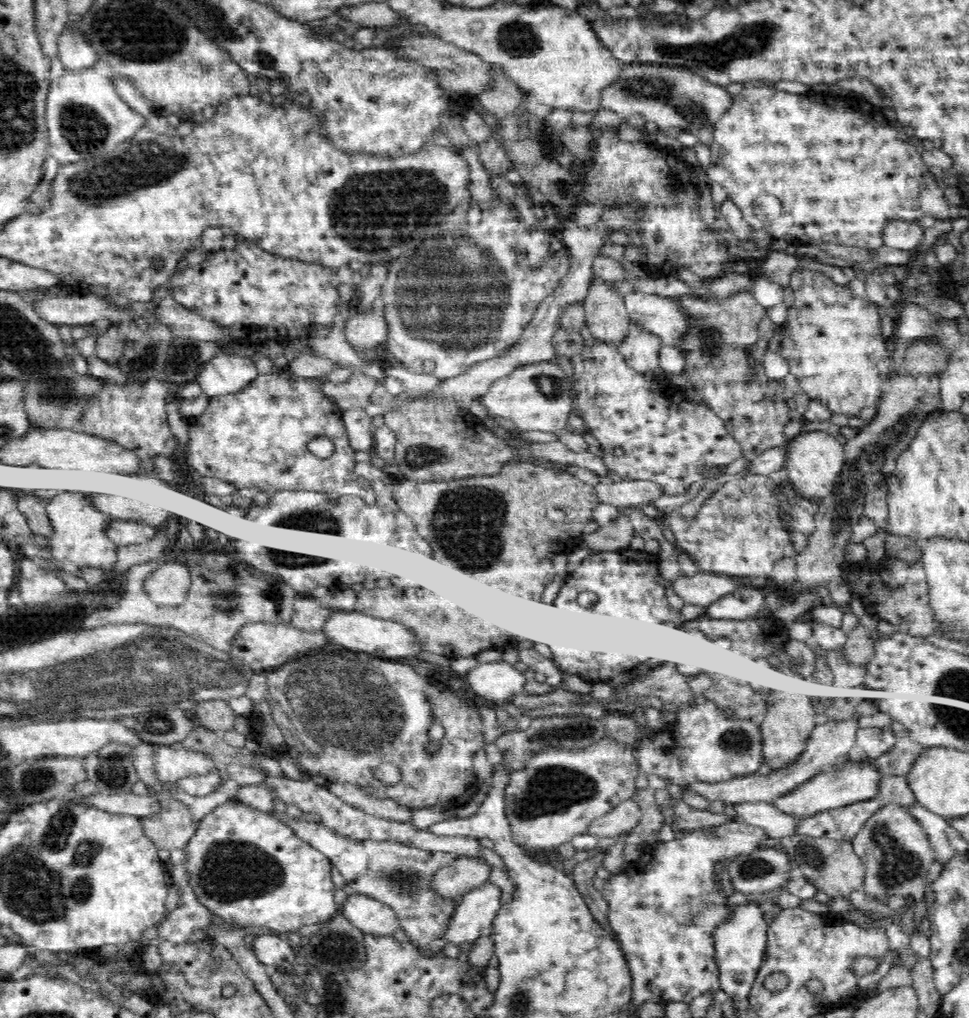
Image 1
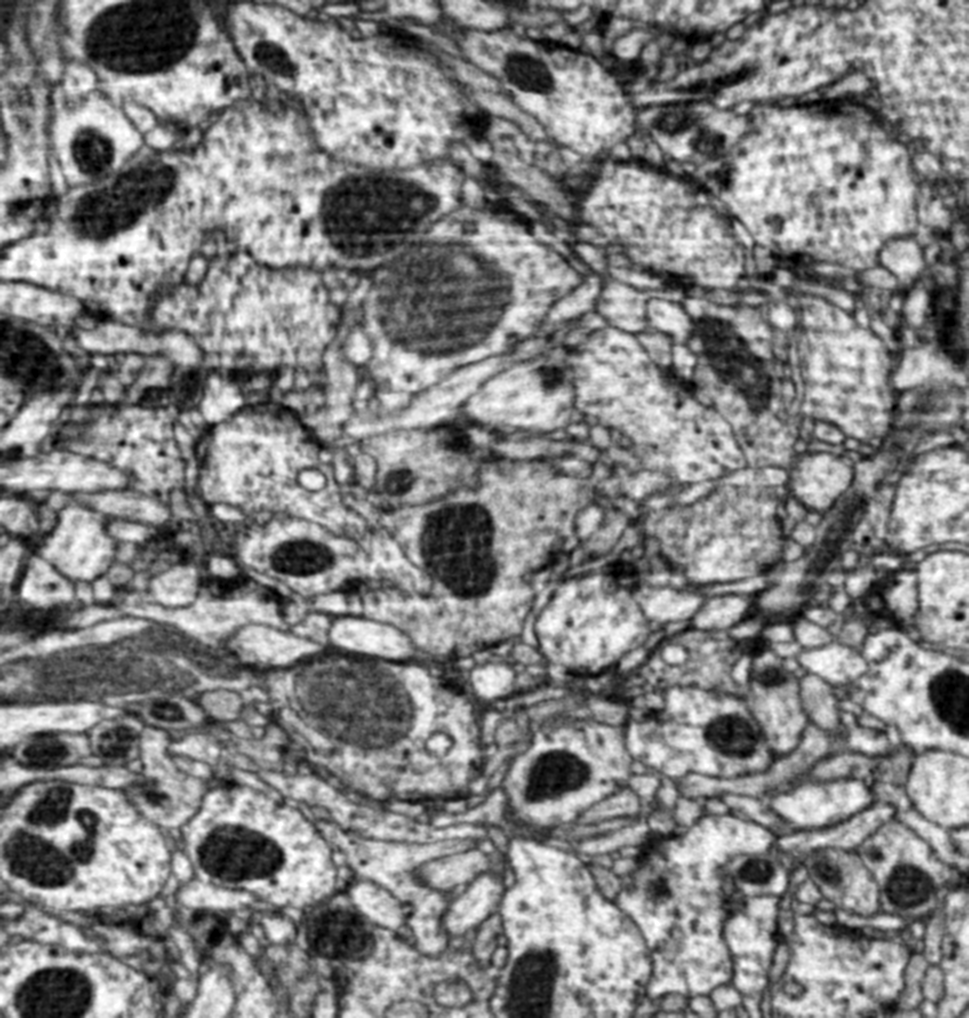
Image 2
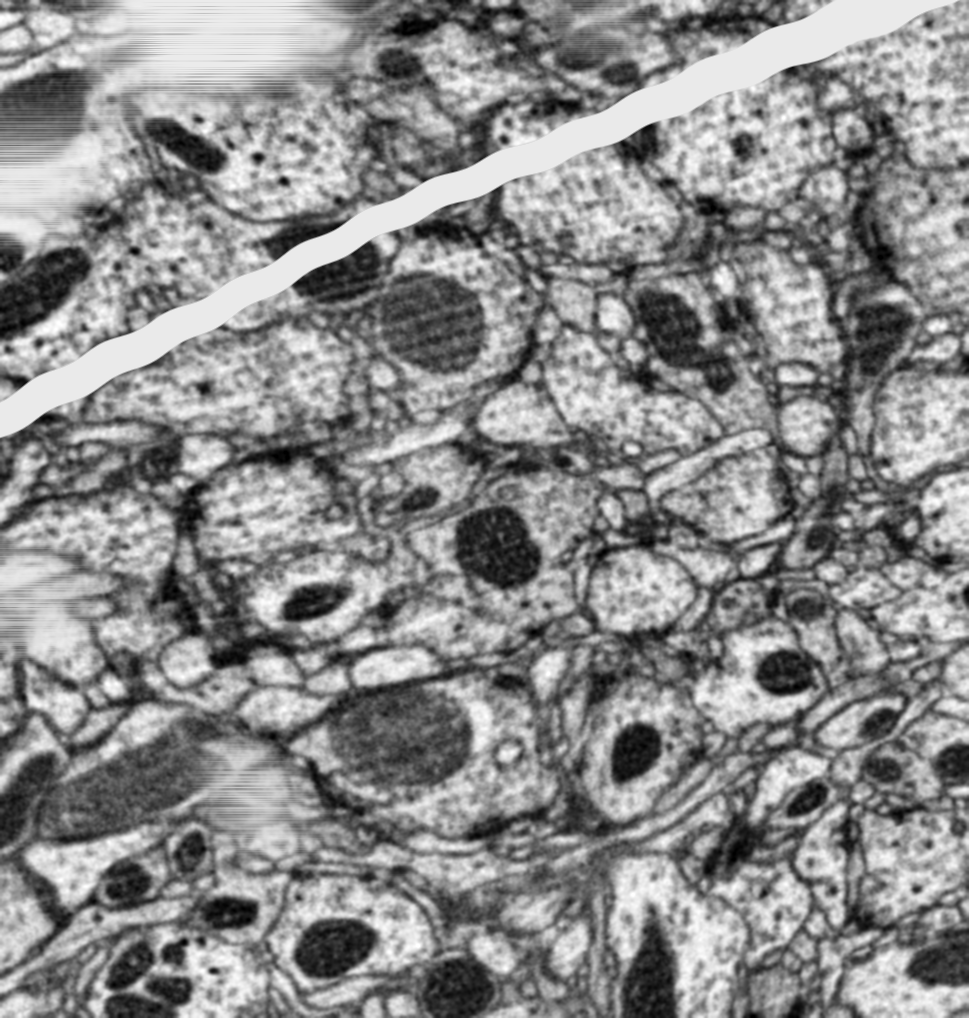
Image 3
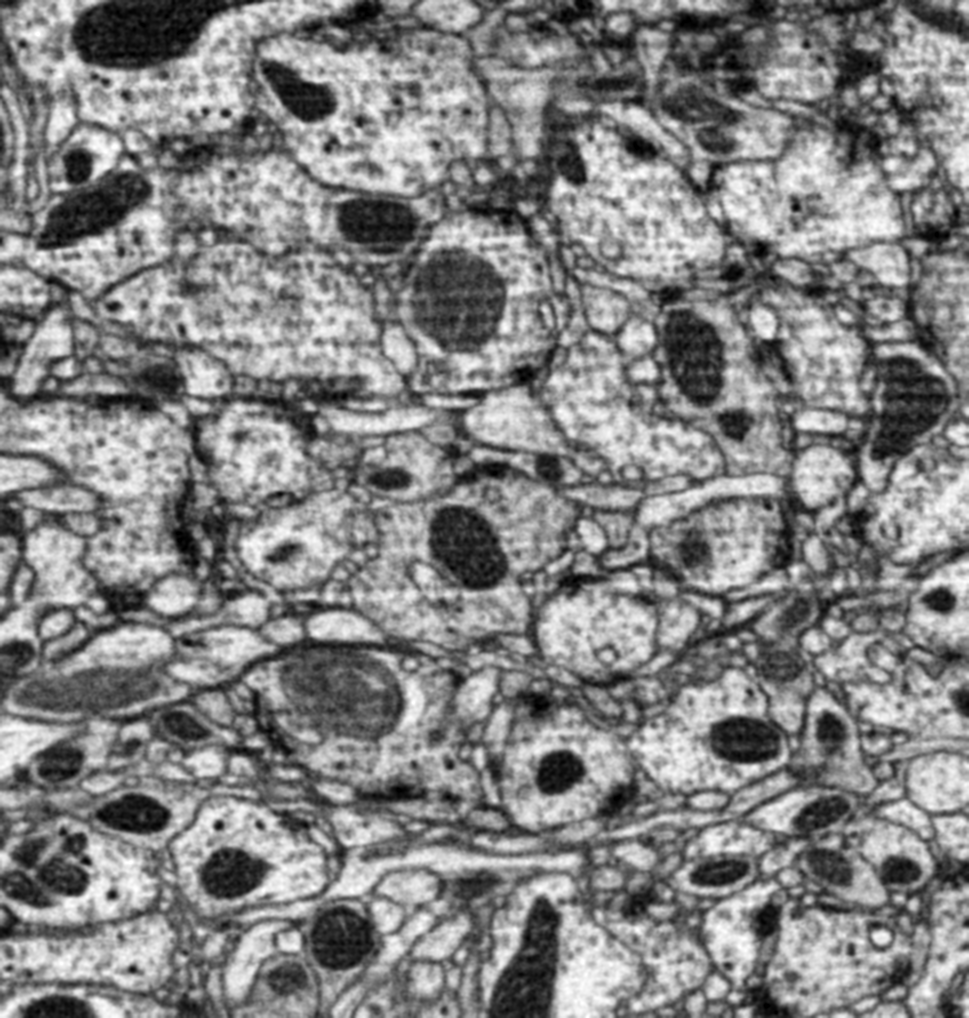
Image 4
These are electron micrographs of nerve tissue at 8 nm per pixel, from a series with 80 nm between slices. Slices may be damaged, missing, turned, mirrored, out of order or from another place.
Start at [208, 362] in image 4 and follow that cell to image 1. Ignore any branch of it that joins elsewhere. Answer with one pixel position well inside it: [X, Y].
[223, 374]

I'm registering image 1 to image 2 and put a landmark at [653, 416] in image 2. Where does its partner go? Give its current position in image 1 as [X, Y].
[642, 427]

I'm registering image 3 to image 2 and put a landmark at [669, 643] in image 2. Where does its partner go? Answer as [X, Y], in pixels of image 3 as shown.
[720, 592]

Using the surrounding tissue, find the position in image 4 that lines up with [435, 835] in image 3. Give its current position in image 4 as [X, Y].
[353, 788]

